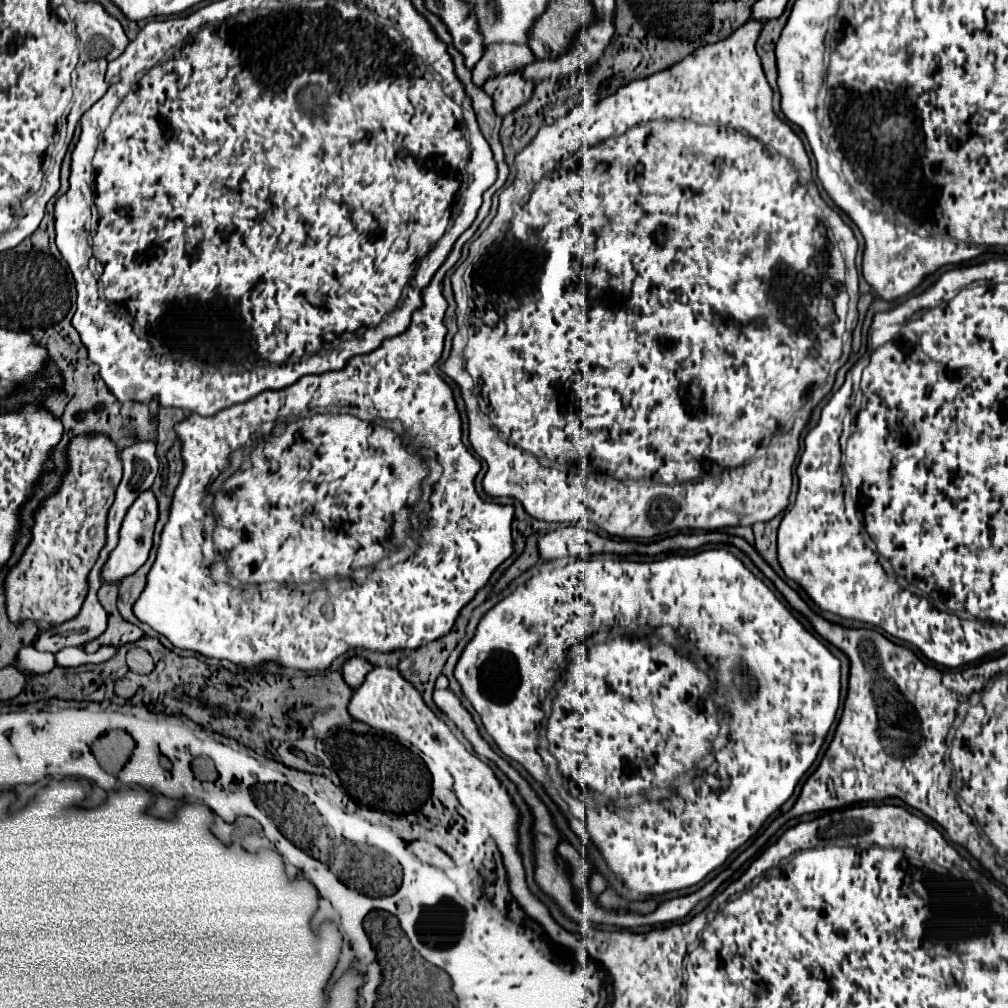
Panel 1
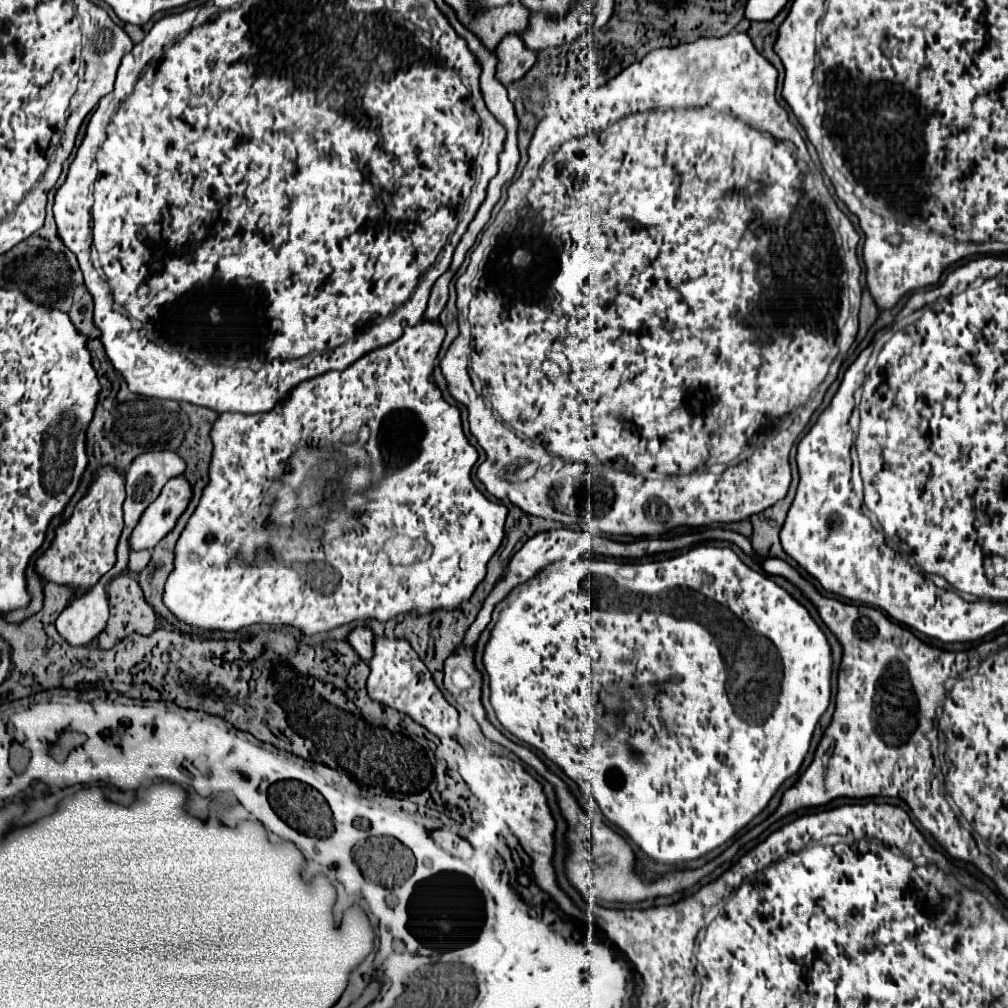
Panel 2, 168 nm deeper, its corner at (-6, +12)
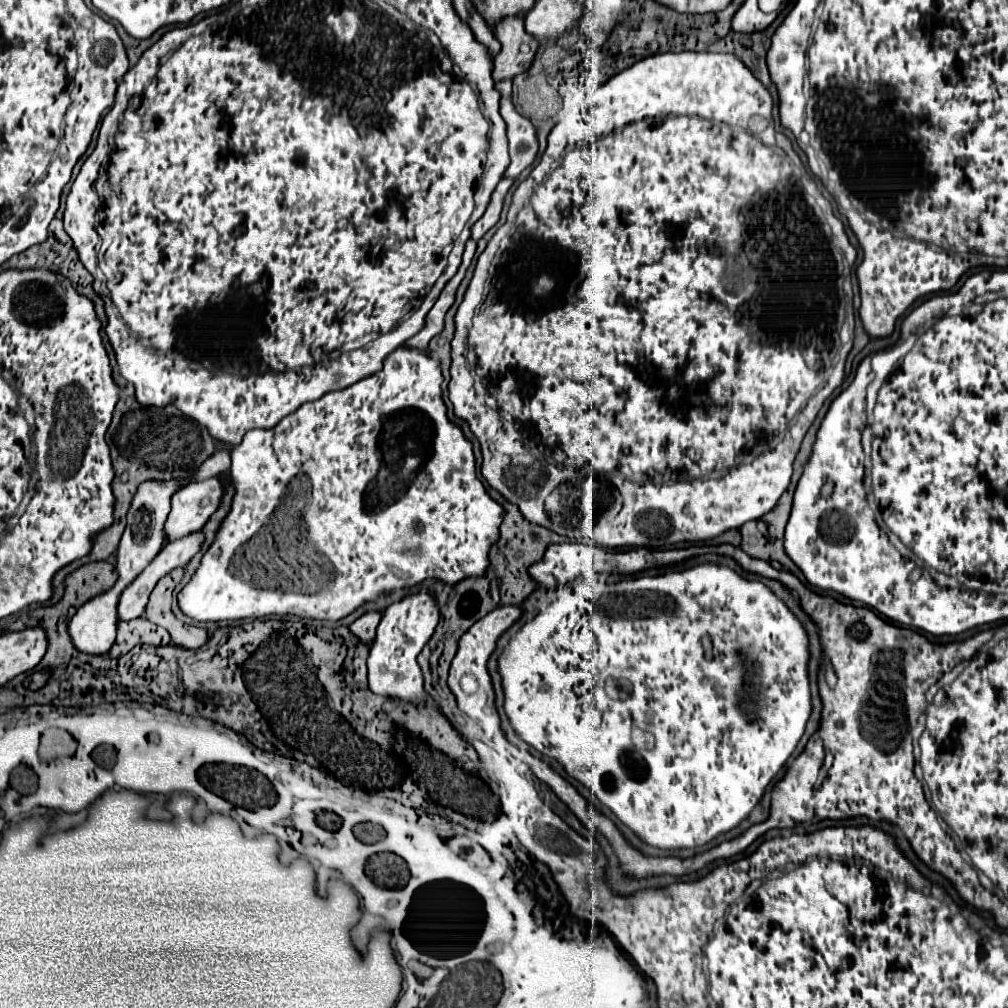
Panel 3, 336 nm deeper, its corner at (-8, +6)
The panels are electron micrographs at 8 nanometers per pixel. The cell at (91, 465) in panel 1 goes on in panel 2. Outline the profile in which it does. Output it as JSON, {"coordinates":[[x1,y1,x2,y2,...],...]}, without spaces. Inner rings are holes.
{"coordinates":[[107,464,105,468,103,466,97,468,95,476,87,488,87,494,75,504,73,514,55,528,55,536,53,536,51,546,37,558,37,564,35,564,37,576,43,582,55,582,59,586,69,586,73,590,77,588,77,594,83,594,89,588,93,588,99,582,99,578,107,570,111,570,115,564,115,546,117,546,117,540,119,540,121,528,123,528,123,512,121,512,123,500,125,500,125,478,123,478,123,474,117,472,117,468,113,468,111,464]]}

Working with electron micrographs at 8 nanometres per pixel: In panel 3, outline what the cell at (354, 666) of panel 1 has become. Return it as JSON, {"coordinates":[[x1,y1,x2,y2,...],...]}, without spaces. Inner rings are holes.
{"coordinates":[[367,612,367,614,363,614,361,618,357,618,349,628,353,630,353,634,361,640,361,642,365,642,365,644,371,644,373,640,375,640,375,630,377,630,377,626,379,626,379,622,381,622,381,612]]}

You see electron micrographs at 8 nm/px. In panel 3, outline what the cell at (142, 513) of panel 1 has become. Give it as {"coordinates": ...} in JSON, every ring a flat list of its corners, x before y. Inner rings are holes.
{"coordinates":[[221,478,191,482,177,490,171,500,171,514,167,518,167,540,183,538,201,530,213,512,219,508,225,486]]}

